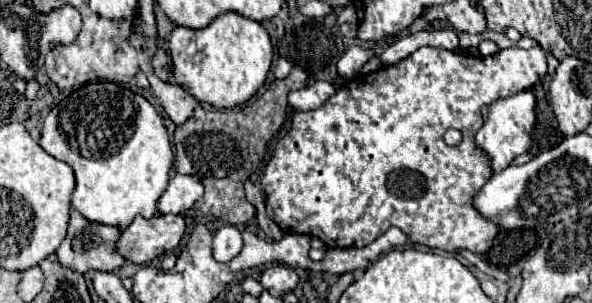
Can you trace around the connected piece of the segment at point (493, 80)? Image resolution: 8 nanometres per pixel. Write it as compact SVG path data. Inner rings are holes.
M534 46L534 48L506 48L500 50L492 56L480 58L480 56L470 56L470 54L460 54L460 52L450 52L450 50L438 50L438 48L418 48L416 52L412 52L408 58L400 60L398 64L392 66L382 66L376 72L370 72L366 76L358 76L356 80L348 82L346 86L342 86L330 100L326 100L320 108L310 110L310 112L296 112L292 118L292 128L286 136L280 138L266 170L264 176L260 180L264 196L266 196L266 204L272 210L274 222L284 230L284 232L294 232L294 234L308 234L308 236L318 236L328 248L360 248L366 246L370 242L374 242L378 236L382 236L390 226L400 228L410 242L414 244L424 244L430 248L440 248L440 250L448 250L448 252L458 252L458 250L470 250L474 254L486 254L492 246L492 240L496 238L496 234L500 232L498 224L494 224L492 220L484 218L476 208L474 208L474 198L480 192L480 188L490 180L492 176L492 166L490 166L490 156L486 152L482 152L476 142L474 136L476 132L482 128L484 120L482 120L482 108L490 105L490 102L498 100L498 98L506 98L506 96L514 96L530 86L534 86L536 82L540 82L546 74L546 54L542 52L542 48ZM448 128L456 128L462 132L462 142L458 146L448 146L444 142L444 132Z

